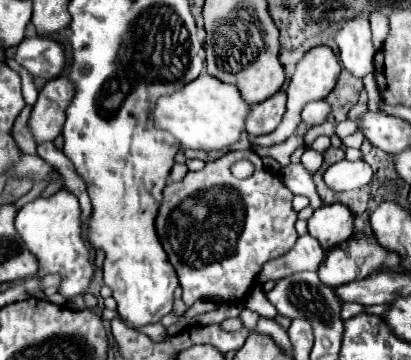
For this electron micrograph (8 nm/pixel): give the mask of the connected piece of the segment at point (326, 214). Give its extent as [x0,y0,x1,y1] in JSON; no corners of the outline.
[308,204,354,248]

